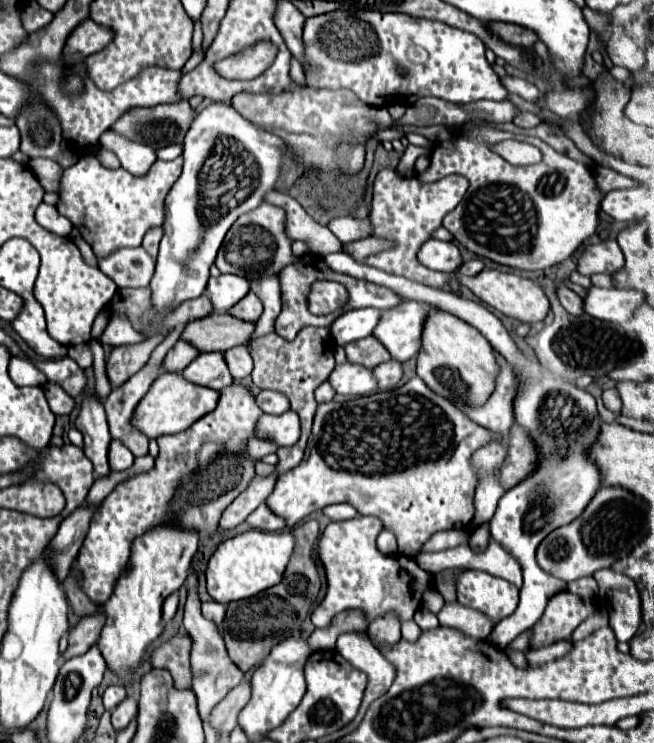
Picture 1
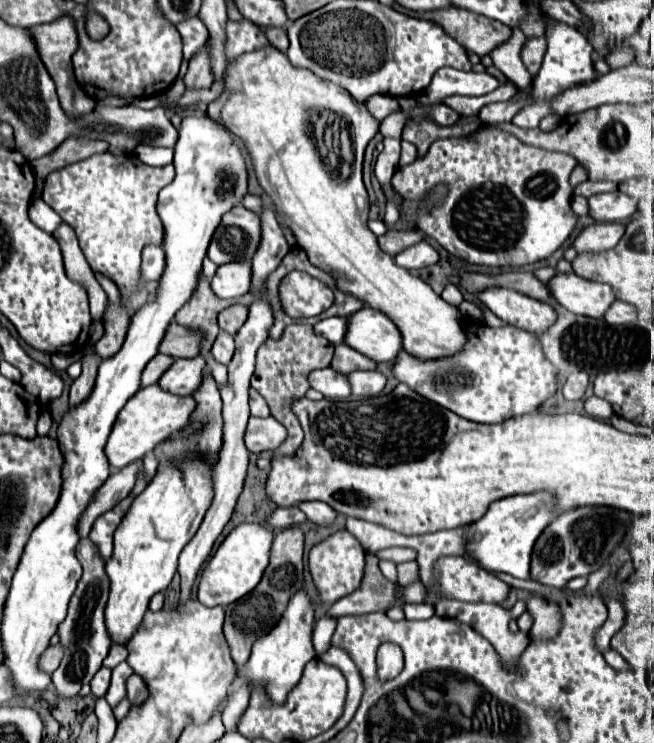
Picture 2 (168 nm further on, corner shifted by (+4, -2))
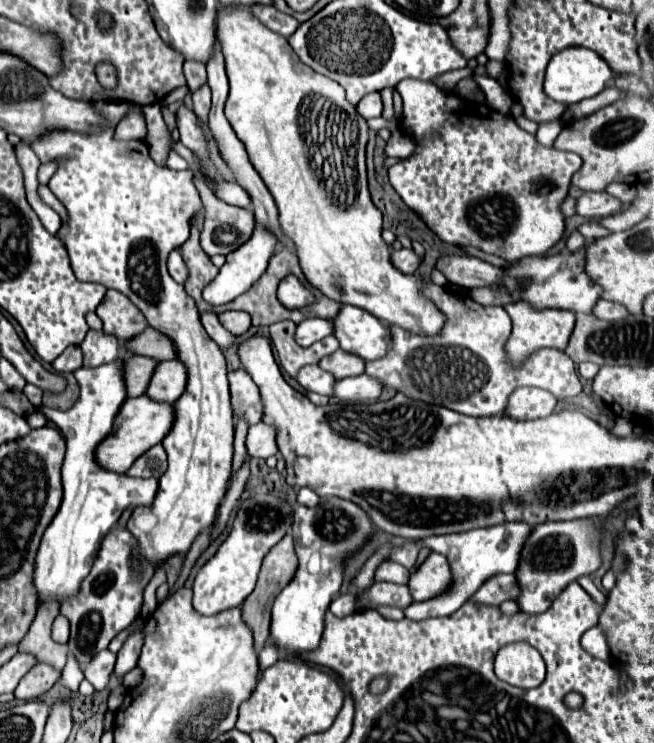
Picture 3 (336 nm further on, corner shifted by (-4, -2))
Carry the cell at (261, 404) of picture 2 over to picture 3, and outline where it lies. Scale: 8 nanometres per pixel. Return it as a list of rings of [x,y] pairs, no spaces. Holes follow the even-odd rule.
[[[230,370],[228,372],[230,382],[230,402],[234,408],[234,420],[244,418],[250,426],[258,424],[262,418],[262,402],[258,396],[258,386],[248,376],[246,370]]]

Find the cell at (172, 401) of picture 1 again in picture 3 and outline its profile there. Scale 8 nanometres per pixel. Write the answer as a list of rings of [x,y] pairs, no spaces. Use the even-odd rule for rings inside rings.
[[[148,396],[126,398],[124,406],[118,410],[118,416],[114,418],[114,432],[110,432],[110,436],[106,436],[106,440],[102,440],[102,444],[98,444],[96,456],[98,456],[98,462],[102,464],[102,468],[106,468],[110,472],[126,474],[138,456],[142,456],[154,444],[160,444],[174,422],[174,408],[170,408],[170,406],[172,404],[154,402]]]

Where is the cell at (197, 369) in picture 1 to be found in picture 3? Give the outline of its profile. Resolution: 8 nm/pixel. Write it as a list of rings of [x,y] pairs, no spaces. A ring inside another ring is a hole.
[[[180,360],[158,362],[154,368],[154,376],[150,378],[150,388],[146,388],[146,396],[160,402],[174,402],[182,396],[186,388],[186,368]]]

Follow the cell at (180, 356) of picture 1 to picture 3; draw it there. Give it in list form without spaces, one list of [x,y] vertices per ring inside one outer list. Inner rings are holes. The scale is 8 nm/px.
[[[134,356],[134,360],[126,360],[126,396],[132,398],[146,392],[156,364],[156,360],[144,356]]]

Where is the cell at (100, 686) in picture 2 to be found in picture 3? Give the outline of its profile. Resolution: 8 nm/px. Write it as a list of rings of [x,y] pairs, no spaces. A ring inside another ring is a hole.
[[[110,650],[98,652],[98,656],[94,656],[94,660],[90,660],[90,664],[84,668],[86,680],[96,690],[104,690],[110,684],[110,676],[114,672],[114,660],[116,660],[116,654],[112,654]]]

